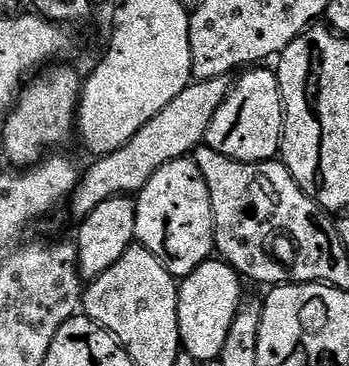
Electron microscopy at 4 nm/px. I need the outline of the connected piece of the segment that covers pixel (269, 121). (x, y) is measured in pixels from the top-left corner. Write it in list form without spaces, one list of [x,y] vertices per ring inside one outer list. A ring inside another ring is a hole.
[[[255,66],[244,71],[239,78],[236,84],[234,81],[230,85],[225,102],[221,102],[217,114],[213,114],[209,122],[206,147],[246,164],[275,160],[283,142],[283,99],[279,77],[267,66]]]

